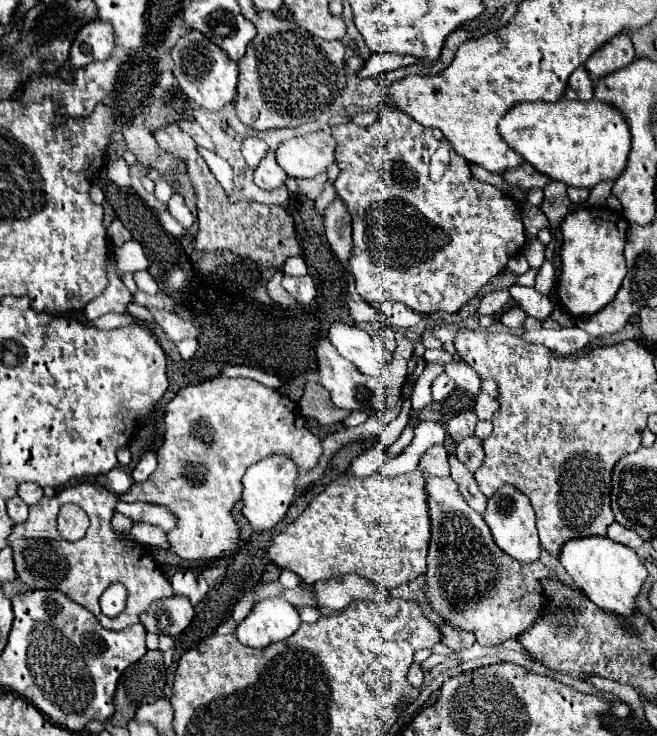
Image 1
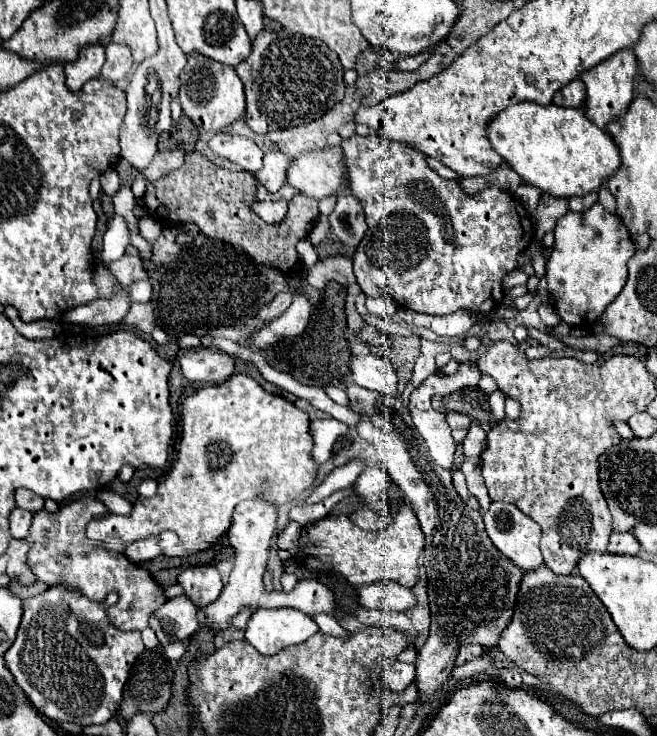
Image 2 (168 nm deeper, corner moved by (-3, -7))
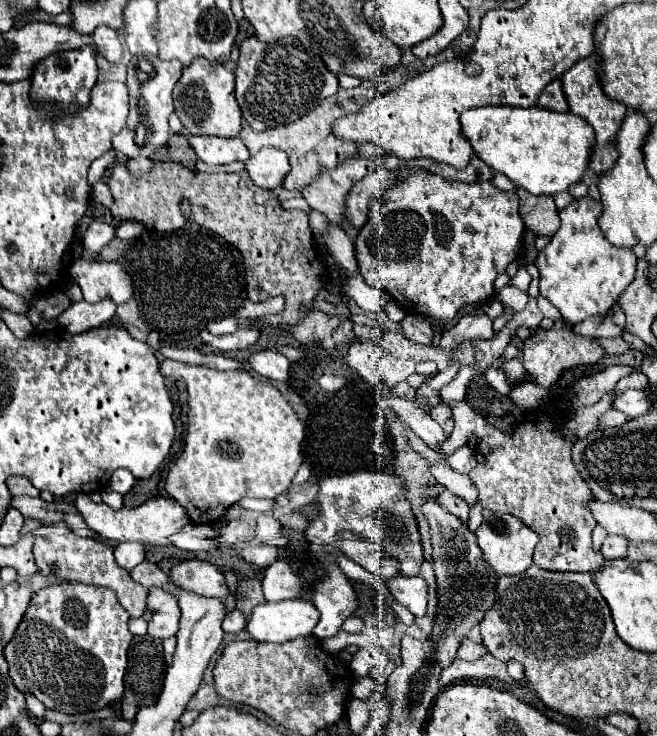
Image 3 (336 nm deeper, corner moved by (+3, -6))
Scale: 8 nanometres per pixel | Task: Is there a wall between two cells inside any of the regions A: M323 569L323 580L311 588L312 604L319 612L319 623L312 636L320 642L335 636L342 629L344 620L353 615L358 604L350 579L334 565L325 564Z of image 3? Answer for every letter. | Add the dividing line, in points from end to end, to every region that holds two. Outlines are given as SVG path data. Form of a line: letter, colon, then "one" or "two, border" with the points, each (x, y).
A: one

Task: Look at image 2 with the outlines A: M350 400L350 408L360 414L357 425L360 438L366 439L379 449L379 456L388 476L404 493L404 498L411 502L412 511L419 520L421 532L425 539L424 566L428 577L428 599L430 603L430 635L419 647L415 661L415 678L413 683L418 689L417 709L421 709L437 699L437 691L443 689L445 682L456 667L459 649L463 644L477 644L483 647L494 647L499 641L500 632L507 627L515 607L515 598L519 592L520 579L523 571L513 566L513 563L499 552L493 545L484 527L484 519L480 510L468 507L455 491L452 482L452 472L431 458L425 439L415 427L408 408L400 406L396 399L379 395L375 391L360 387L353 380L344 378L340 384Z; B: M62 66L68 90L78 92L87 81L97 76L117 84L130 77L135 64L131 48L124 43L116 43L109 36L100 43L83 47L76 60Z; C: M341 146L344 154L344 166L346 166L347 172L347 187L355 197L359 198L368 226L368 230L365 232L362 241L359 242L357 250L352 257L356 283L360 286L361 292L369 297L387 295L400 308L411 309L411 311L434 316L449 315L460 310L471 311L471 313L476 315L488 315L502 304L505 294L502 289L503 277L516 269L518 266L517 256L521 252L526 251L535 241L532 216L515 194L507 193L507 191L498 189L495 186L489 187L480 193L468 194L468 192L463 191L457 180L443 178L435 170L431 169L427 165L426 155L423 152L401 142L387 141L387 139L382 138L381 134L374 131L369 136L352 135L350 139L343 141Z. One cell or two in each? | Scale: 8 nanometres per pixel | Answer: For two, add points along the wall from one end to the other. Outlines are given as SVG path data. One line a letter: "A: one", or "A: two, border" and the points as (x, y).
A: one
B: two, border (102, 42), (105, 58), (99, 73), (100, 75)
C: one

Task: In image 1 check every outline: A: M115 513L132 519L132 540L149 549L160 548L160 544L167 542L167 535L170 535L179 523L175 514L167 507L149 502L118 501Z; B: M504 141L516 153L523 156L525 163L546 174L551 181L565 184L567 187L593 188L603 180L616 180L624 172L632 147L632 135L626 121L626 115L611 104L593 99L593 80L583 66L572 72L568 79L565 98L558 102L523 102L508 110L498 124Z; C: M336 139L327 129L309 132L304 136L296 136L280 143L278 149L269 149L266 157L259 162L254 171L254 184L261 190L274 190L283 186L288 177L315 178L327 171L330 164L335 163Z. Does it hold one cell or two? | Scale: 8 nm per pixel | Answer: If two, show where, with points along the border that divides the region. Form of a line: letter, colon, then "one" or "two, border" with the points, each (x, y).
A: two, border (133, 523), (141, 521), (155, 524), (166, 535)
B: two, border (565, 97), (583, 101), (593, 99)
C: two, border (274, 150), (275, 162), (288, 176)

